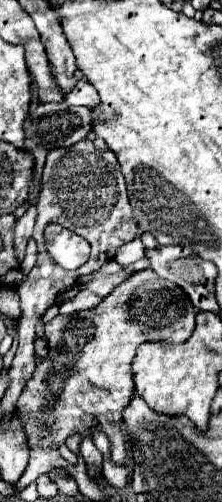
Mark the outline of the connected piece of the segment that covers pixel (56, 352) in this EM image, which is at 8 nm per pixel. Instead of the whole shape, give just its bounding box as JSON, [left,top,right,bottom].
[17,270,195,466]

